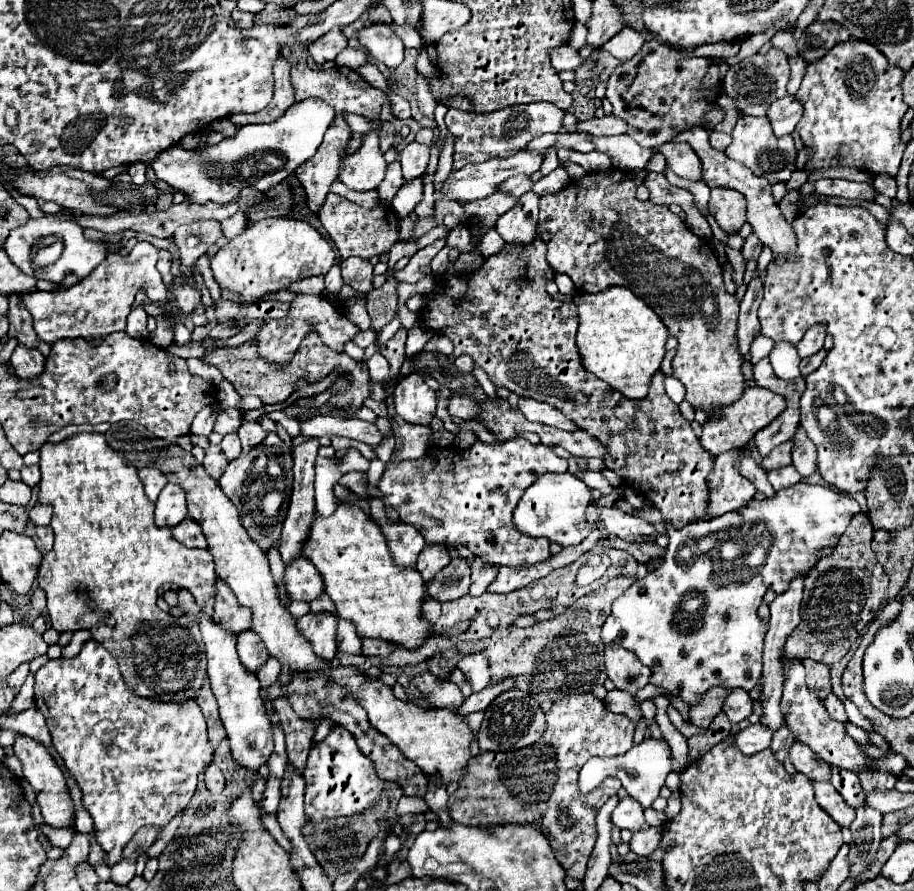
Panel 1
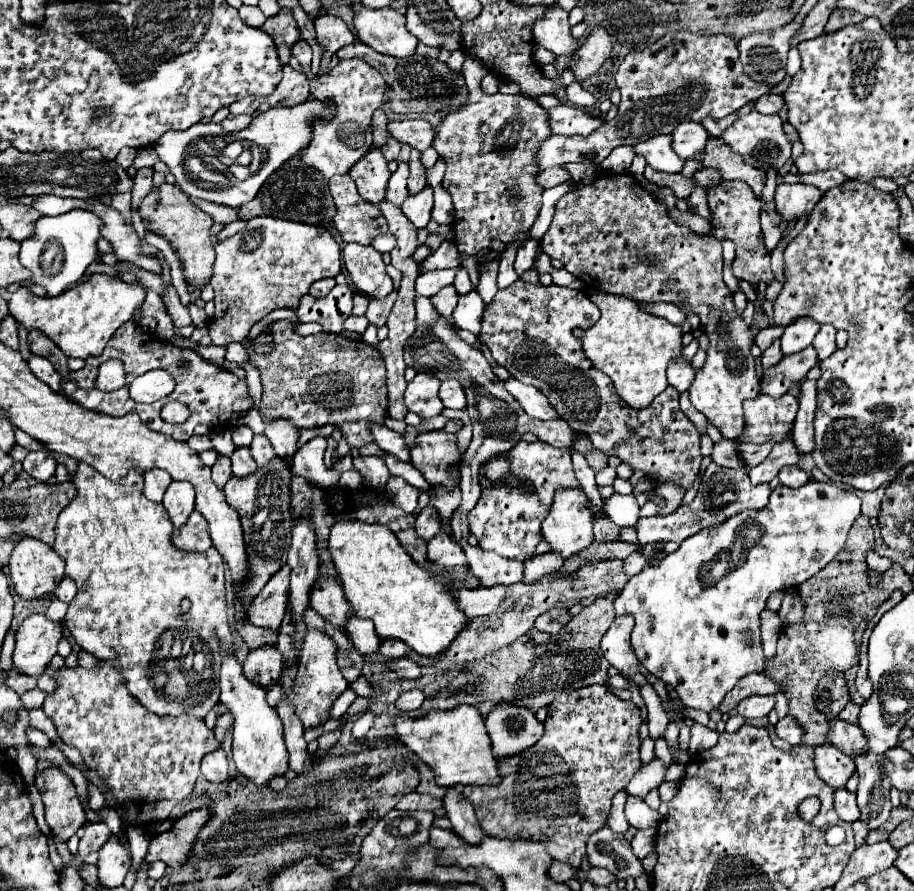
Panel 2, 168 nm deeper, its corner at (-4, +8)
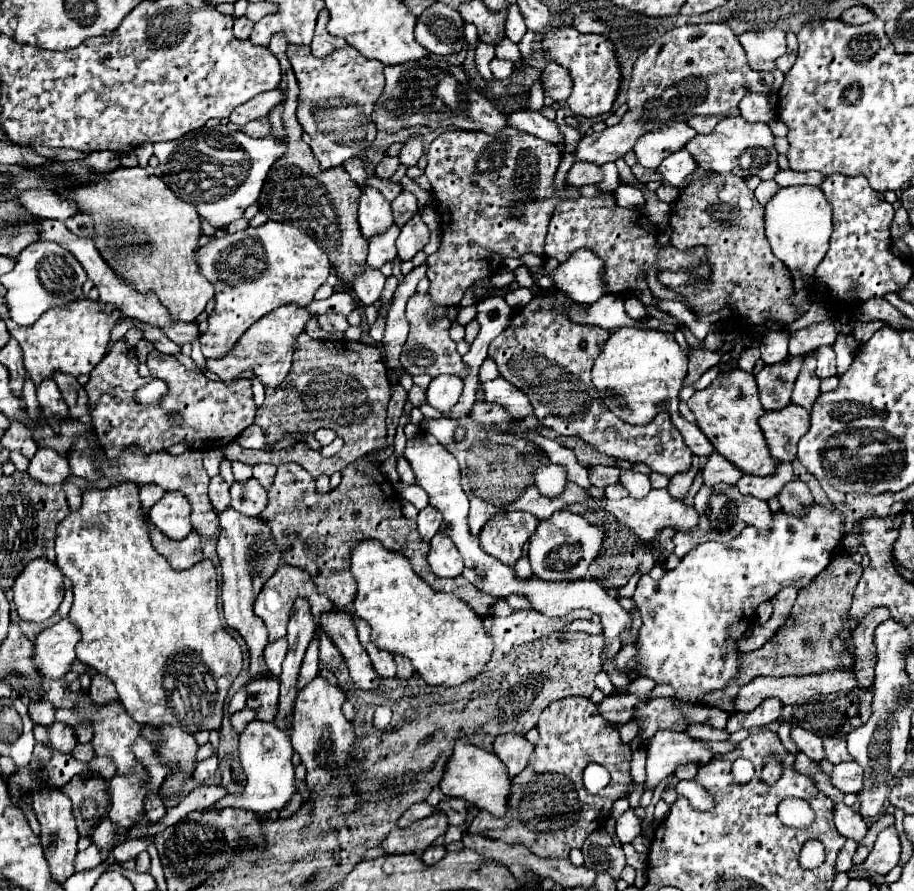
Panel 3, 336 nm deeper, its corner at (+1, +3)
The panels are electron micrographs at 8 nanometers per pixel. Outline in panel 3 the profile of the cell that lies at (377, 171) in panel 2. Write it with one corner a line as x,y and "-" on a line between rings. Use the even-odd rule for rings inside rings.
362,188
358,226
366,240
384,234
392,226
390,202
374,188

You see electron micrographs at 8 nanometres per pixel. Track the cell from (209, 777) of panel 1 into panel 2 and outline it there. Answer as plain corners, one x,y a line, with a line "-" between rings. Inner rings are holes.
217,749
209,755
205,755
205,759
201,761
201,773
207,777
207,781
211,783
223,783
229,779
229,765
227,765
227,757
223,749

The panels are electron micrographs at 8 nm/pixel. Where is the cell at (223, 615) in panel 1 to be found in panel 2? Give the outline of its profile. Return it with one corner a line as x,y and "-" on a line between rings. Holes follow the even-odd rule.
281,567
263,587
263,591
249,603
247,621
257,627
269,627
273,631
279,629
283,621
283,613
287,607
287,591
289,591
289,573
291,569

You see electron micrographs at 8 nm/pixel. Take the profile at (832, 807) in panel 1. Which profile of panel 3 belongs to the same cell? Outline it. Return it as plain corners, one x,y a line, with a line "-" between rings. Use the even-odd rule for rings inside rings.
836,804
834,806
834,822
836,822
836,830
844,836
844,838
850,838
854,840
856,844
862,842
862,838
866,836
866,822
864,818
854,812
852,808
848,808
846,804

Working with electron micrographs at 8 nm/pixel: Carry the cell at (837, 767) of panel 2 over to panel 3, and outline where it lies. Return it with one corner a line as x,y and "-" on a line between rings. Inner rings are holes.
854,762
836,764
830,778
832,784
844,794
858,794
862,790
862,768
858,768

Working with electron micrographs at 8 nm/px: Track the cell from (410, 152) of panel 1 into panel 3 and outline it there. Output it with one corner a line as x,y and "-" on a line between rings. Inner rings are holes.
402,192
394,202
392,202
392,214
394,214
394,224
396,226
404,226
414,214
418,212
418,202
416,196
410,192

